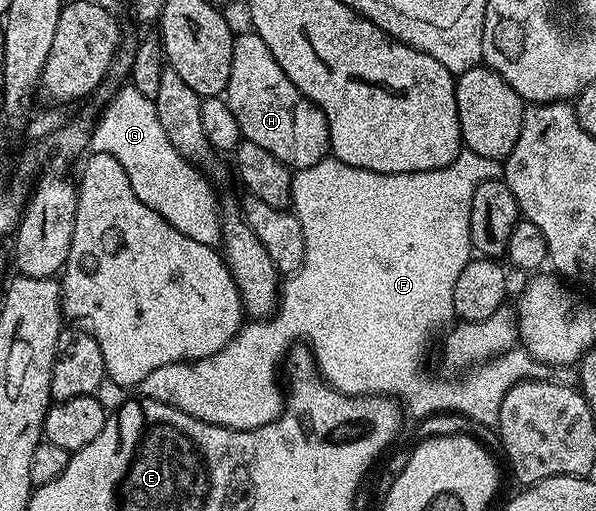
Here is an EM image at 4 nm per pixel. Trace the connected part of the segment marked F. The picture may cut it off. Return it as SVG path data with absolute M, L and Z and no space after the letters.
M464 148L455 156L455 161L440 169L425 171L424 173L378 173L361 167L349 167L349 163L341 163L333 155L324 157L323 160L314 163L311 167L298 170L291 179L291 205L297 220L305 231L305 259L296 273L290 274L282 282L279 307L274 314L266 319L255 319L246 327L236 333L234 339L221 351L217 351L211 357L203 357L199 361L178 361L169 363L165 367L157 367L153 375L143 380L141 386L142 396L151 397L155 401L165 403L169 407L177 407L177 411L185 411L185 415L193 415L210 425L220 425L226 429L256 429L267 425L273 419L277 419L283 412L285 389L281 384L281 362L286 358L287 350L296 343L306 343L315 358L320 374L324 381L332 389L347 393L351 397L373 397L386 395L397 399L411 417L427 417L430 413L464 413L471 421L479 425L498 426L501 415L501 399L517 383L522 381L555 381L559 385L572 387L579 384L578 368L570 365L546 365L536 357L531 356L526 349L516 347L500 357L492 357L490 361L470 370L460 381L438 381L435 377L426 377L423 374L423 356L427 353L427 337L431 337L439 328L442 330L455 317L453 307L453 287L457 287L457 278L461 271L473 259L471 248L471 232L469 231L469 215L471 214L471 200L473 191L483 181L498 181L503 175L504 162L485 159L485 155L477 155L473 151Z

